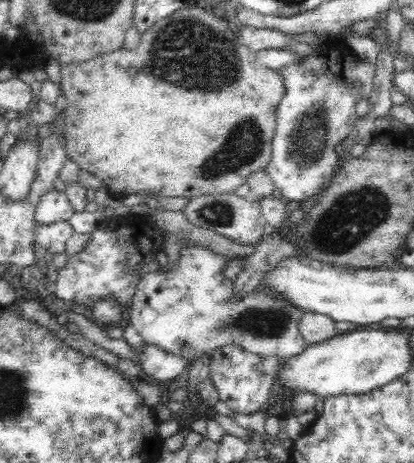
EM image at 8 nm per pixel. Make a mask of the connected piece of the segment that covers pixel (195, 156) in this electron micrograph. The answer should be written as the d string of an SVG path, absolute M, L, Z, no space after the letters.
M190 4L176 10L166 18L156 22L141 34L140 44L132 50L120 48L112 52L102 52L86 62L60 65L59 94L65 97L66 107L61 114L60 133L64 137L65 157L72 160L80 171L86 171L98 178L104 187L122 200L129 195L142 195L154 198L192 198L203 195L234 194L239 187L247 184L250 174L262 171L273 156L272 143L277 127L276 111L285 95L283 77L277 70L270 70L260 64L257 56L250 52L233 27L225 18L216 17L202 4Z

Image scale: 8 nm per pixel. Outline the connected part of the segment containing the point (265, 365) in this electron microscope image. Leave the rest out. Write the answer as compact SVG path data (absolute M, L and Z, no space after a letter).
M226 345L211 354L207 378L216 387L220 402L224 402L235 413L254 414L268 400L274 386L274 376L280 370L283 360L278 357L256 356L236 345Z

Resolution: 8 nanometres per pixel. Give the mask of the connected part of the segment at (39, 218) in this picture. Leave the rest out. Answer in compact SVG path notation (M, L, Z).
M52 189L40 197L35 212L36 226L52 226L58 222L68 222L74 214L65 194Z

